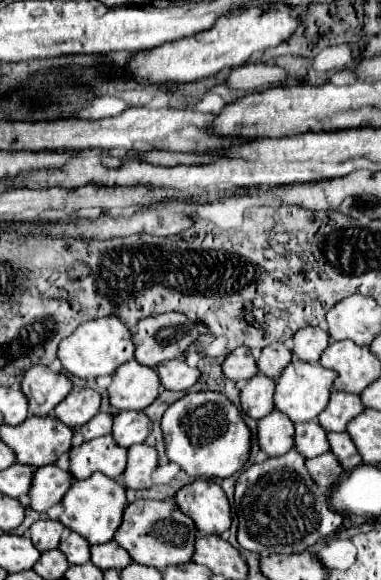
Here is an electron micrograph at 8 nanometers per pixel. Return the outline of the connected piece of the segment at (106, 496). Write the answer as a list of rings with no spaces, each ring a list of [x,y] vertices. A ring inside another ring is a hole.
[[[93,473],[87,479],[75,481],[71,485],[71,489],[65,493],[61,503],[63,503],[65,511],[59,517],[59,521],[65,527],[69,527],[71,531],[85,537],[91,545],[95,545],[95,543],[107,543],[113,539],[115,531],[119,529],[119,525],[123,521],[127,495],[125,495],[125,487],[119,481],[113,481],[111,477],[107,477],[103,473]]]

